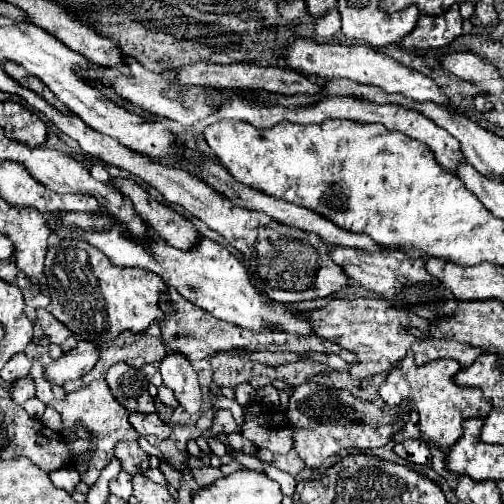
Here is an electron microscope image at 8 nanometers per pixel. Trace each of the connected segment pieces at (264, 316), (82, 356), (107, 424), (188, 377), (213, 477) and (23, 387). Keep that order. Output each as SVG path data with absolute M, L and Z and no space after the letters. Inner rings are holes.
M111 227L109 231L77 231L75 237L85 239L87 243L101 249L115 265L141 267L157 273L169 287L175 287L187 301L209 311L217 319L229 321L233 325L239 325L251 331L271 329L271 331L285 331L291 335L295 333L315 335L311 321L303 317L301 311L289 309L275 301L267 301L261 295L261 291L255 289L255 285L251 283L243 263L215 241L201 239L197 247L193 247L191 251L177 251L175 247L169 247L161 237L157 237L153 227L149 227L149 241L147 241L151 251L143 249L139 243L133 243L131 239L125 239L121 235L121 227Z
M79 341L77 349L63 353L61 359L55 359L45 367L45 379L53 381L55 385L65 385L67 381L87 375L97 359L97 345L93 341Z
M103 379L93 381L91 385L87 385L79 391L67 393L65 399L61 399L57 403L51 403L51 407L61 413L61 419L63 419L65 427L71 429L75 423L81 423L93 435L93 451L91 451L89 469L85 473L81 473L81 481L87 483L87 485L93 485L97 481L101 469L109 465L109 461L113 459L113 449L119 441L137 441L139 439L137 431L133 431L131 423L127 421L129 413L125 411L125 407L121 407L121 403L117 403L117 399L113 399L113 393L109 391L109 385L105 385Z
M169 353L159 367L163 375L163 385L169 387L179 405L187 413L197 413L201 407L201 387L197 381L197 373L193 371L191 363L181 353Z
M189 457L187 465L189 465L189 469L191 469L191 473L193 473L195 481L197 481L197 485L201 485L201 487L207 487L207 485L211 485L211 483L215 483L217 479L223 477L223 471L221 471L221 469L215 469L215 467L211 467L211 465L205 465L205 463L203 463L201 459L197 459L197 457Z
M25 377L25 379L17 379L13 381L13 391L11 391L11 399L19 405L23 405L27 399L35 397L35 383Z

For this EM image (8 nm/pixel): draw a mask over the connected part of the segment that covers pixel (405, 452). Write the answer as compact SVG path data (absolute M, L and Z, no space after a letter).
M409 439L409 441L403 441L403 443L395 443L393 451L409 463L431 465L431 449L423 439Z

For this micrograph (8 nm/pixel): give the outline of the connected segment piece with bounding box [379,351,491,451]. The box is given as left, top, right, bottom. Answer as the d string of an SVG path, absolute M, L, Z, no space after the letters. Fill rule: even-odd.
M411 351L407 352L401 363L389 371L385 383L379 389L381 399L389 407L397 407L403 401L411 401L419 411L419 431L421 435L437 445L441 451L447 451L461 437L461 423L469 417L485 417L491 411L491 403L481 399L479 389L457 387L453 375L461 369L455 359L437 359L427 365L417 365Z

